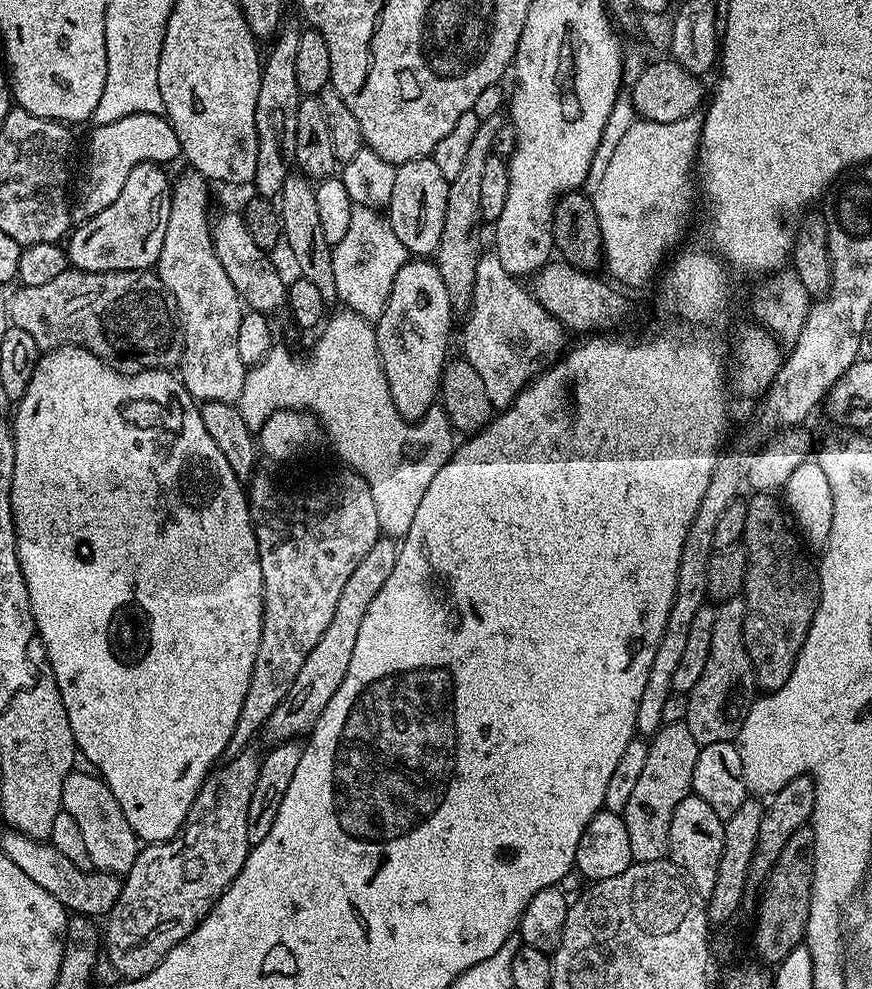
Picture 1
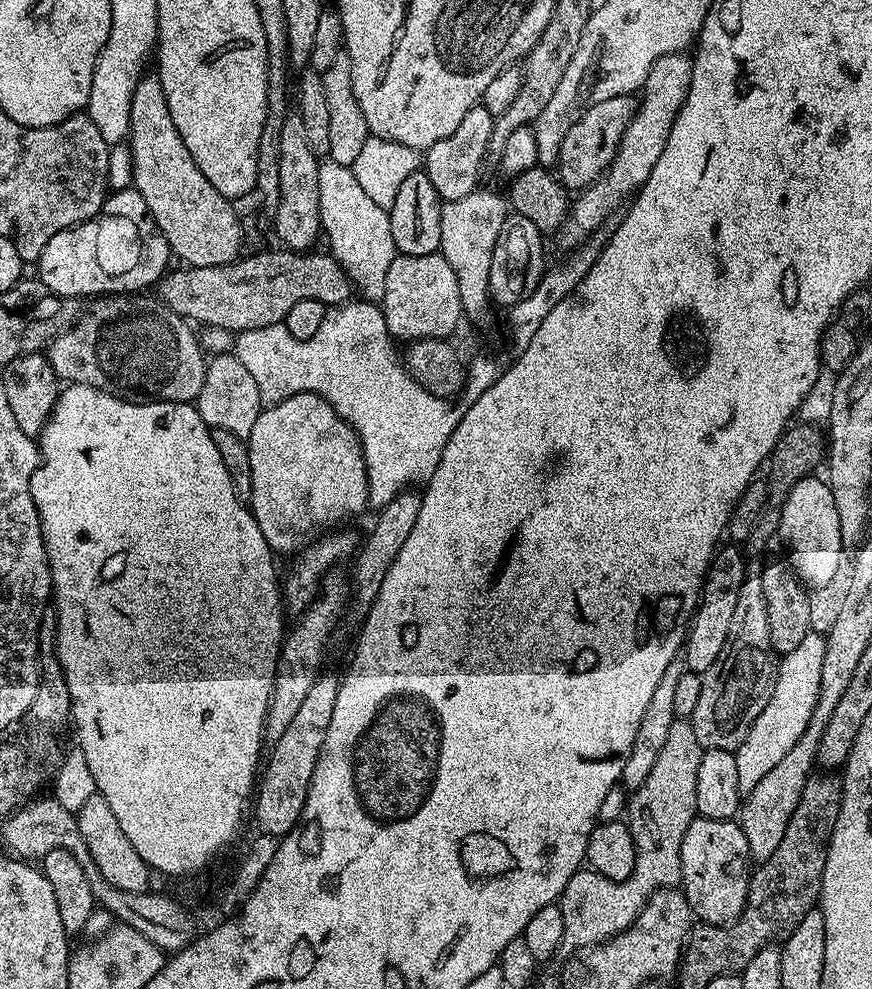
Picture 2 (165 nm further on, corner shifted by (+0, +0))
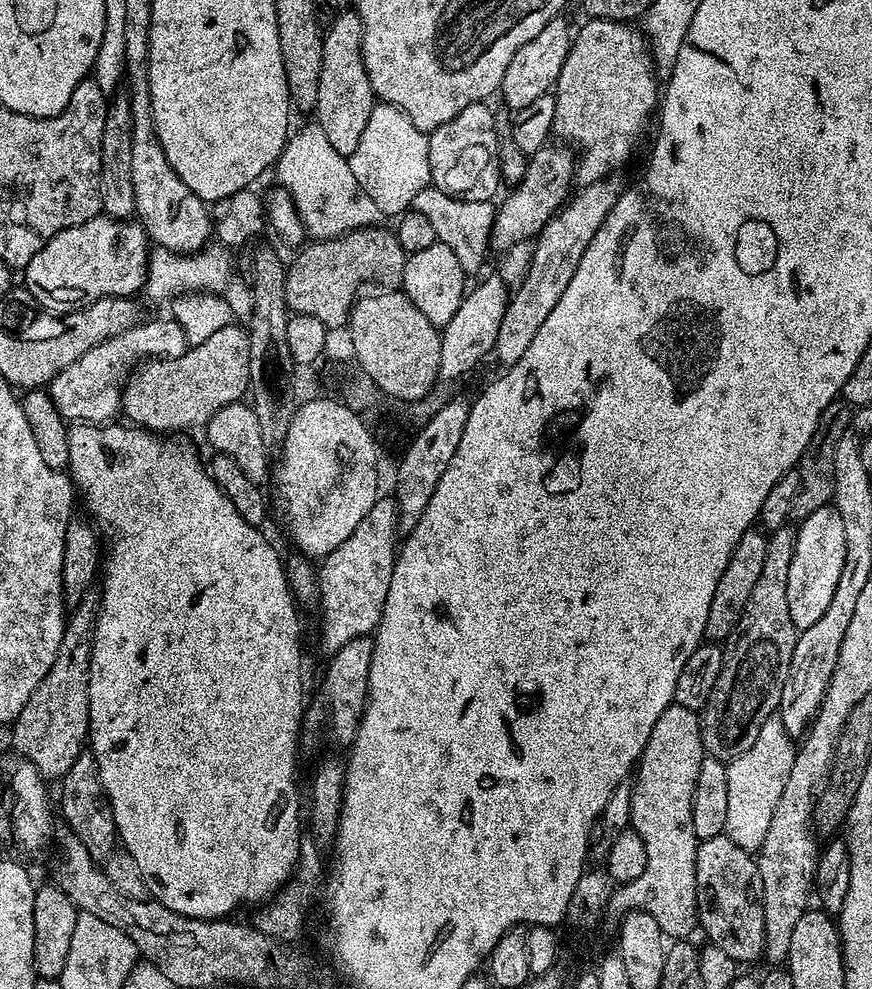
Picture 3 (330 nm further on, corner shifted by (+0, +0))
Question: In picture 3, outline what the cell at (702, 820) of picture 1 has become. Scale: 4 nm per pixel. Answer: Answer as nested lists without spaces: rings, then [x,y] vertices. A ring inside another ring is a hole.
[[[727,834],[701,840],[696,845],[696,914],[707,939],[741,965],[752,964],[764,954],[764,919],[762,918],[762,878],[753,853],[740,848]]]

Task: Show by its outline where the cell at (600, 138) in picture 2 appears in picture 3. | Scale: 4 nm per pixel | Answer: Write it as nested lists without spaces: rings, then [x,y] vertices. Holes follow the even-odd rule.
[[[545,146],[531,153],[525,177],[508,192],[510,194],[504,201],[499,201],[492,227],[492,248],[495,251],[508,252],[515,244],[528,239],[531,241],[539,236],[544,225],[564,207],[569,199],[576,174],[574,152],[568,146],[552,147]]]

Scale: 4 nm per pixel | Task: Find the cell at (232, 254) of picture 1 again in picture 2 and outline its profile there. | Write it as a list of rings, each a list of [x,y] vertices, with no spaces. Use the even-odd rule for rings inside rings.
[[[145,74],[140,77],[134,98],[130,102],[130,126],[126,140],[132,150],[131,187],[142,194],[142,202],[146,202],[152,221],[166,238],[169,253],[193,268],[222,266],[237,259],[240,256],[242,223],[232,209],[233,201],[218,194],[218,190],[206,182],[206,174],[198,170],[194,158],[190,158],[190,150],[186,150],[186,142],[182,142],[182,134],[178,134],[178,126],[174,126],[174,118],[170,118],[170,106],[166,102],[159,75]]]

